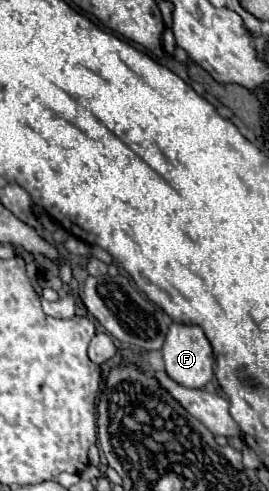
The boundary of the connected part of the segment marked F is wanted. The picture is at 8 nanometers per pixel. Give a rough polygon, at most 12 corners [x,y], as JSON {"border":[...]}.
{"border":[[172,324],[162,346],[166,374],[204,388],[212,346],[200,326]]}

